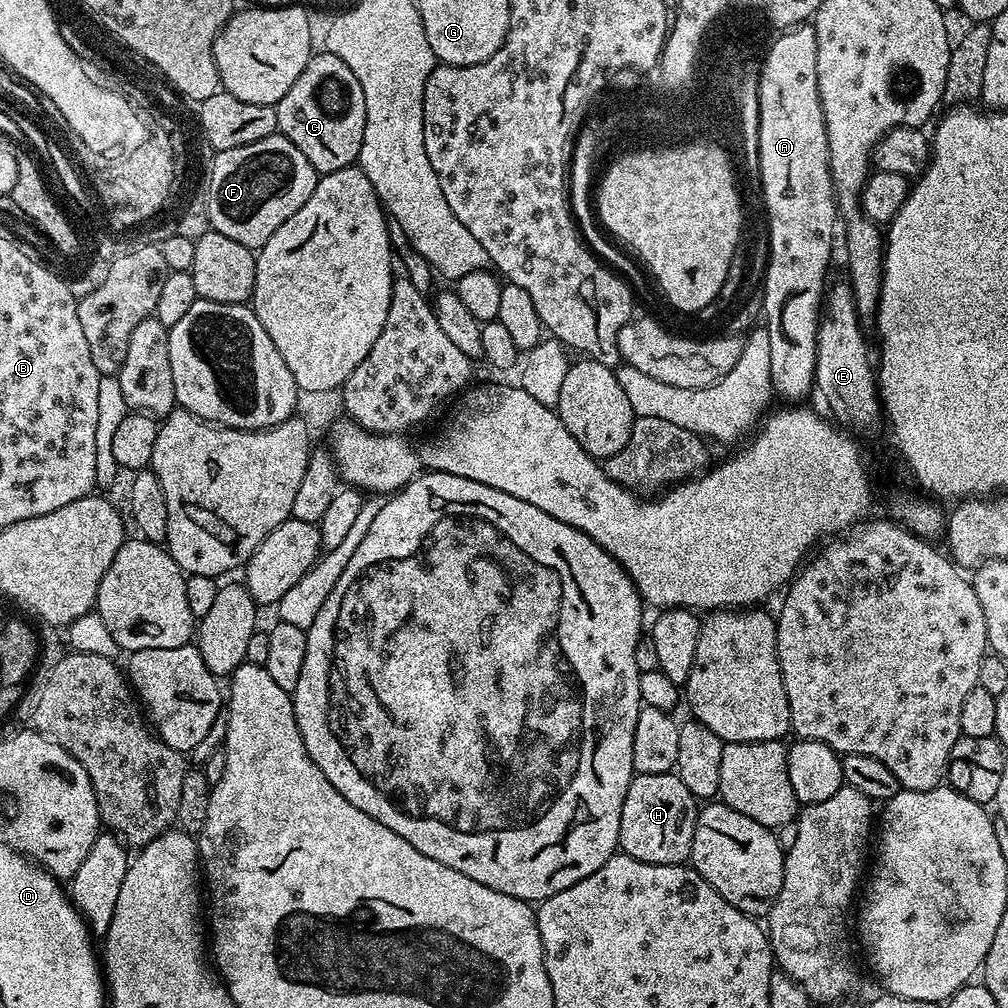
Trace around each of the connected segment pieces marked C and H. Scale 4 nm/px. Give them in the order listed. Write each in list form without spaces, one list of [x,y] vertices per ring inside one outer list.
[[[330,51],[313,55],[302,74],[298,74],[294,86],[286,90],[286,94],[274,107],[279,135],[294,142],[294,146],[298,146],[302,154],[306,154],[310,166],[314,166],[317,174],[350,168],[359,161],[362,138],[366,134],[366,94],[362,94],[362,82],[354,78],[354,70],[350,70],[350,66],[342,62],[342,58]]]
[[[672,772],[633,775],[630,786],[626,790],[626,802],[622,802],[619,847],[623,855],[633,856],[636,860],[647,864],[685,863],[692,855],[697,811],[697,797],[692,796],[690,790],[686,790],[686,786],[680,781],[680,777]]]

